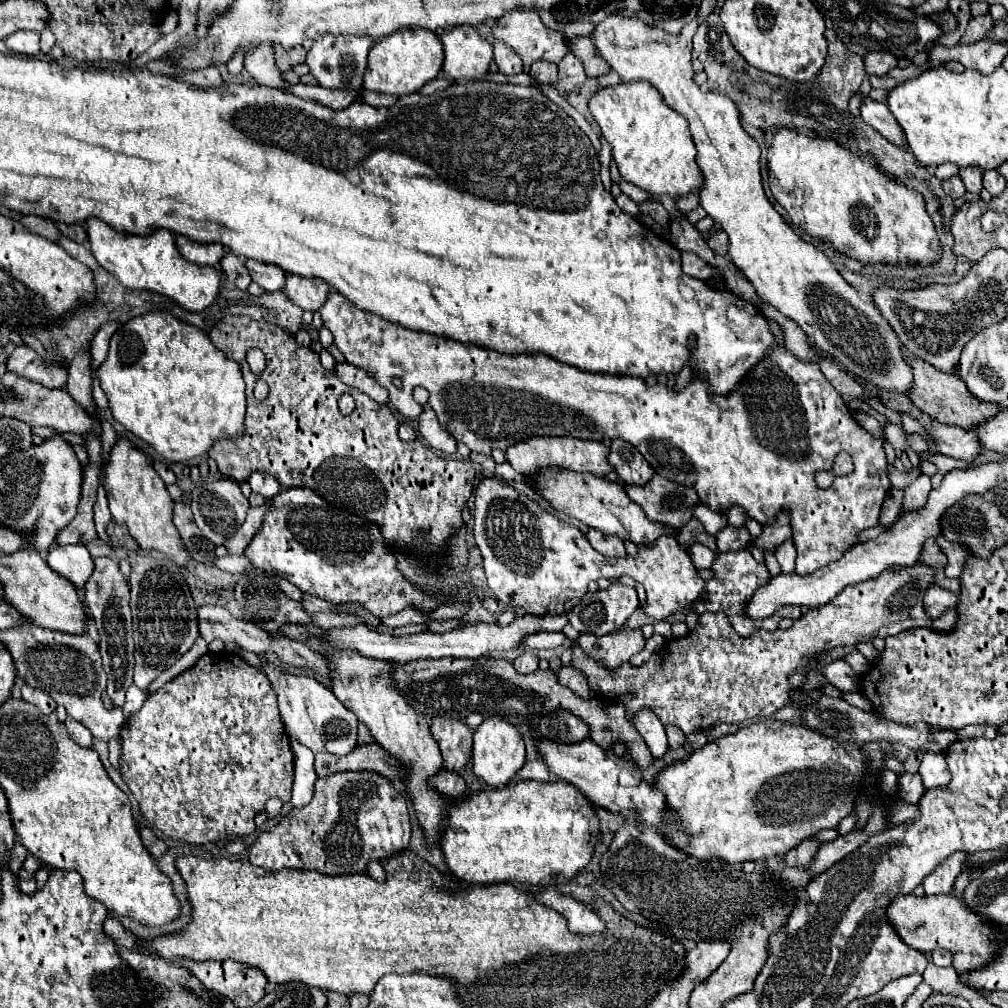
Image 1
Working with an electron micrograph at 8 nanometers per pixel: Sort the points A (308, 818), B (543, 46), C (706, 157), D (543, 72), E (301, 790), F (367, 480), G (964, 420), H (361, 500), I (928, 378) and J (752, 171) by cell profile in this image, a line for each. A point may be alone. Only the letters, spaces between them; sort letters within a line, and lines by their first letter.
A
B
C J
D
E
F H
G I

